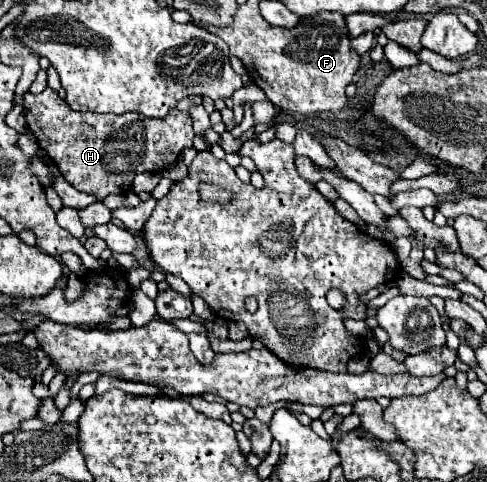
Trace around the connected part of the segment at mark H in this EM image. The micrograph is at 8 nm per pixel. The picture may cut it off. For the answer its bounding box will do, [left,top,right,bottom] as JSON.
[24,88,192,198]

